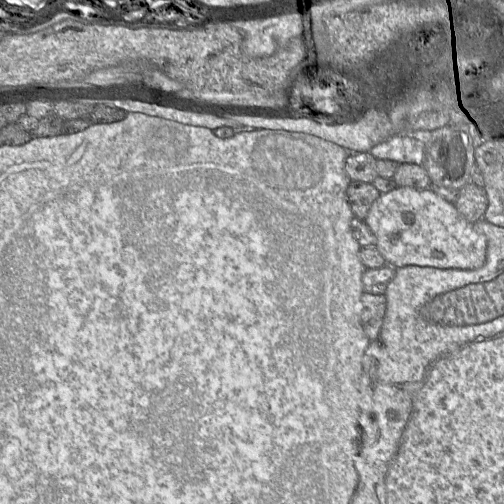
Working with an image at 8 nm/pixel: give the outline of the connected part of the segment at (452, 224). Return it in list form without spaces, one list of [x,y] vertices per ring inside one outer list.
[[[396,187],[382,193],[364,221],[377,239],[375,247],[393,268],[414,265],[469,270],[481,267],[486,261],[485,235],[458,212],[454,203],[431,188]]]

